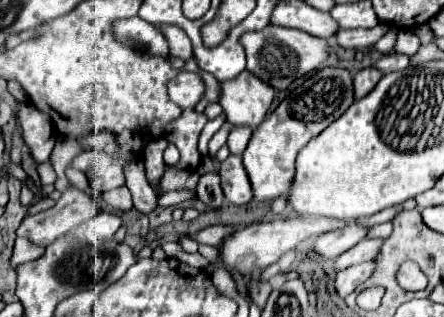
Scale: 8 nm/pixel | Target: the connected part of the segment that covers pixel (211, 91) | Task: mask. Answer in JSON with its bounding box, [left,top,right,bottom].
[195,69,219,111]

